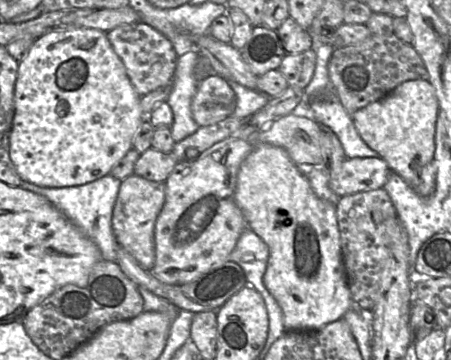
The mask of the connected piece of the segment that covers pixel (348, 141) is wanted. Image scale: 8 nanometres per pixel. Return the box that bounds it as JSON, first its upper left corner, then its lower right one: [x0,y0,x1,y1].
[304,44,381,158]

